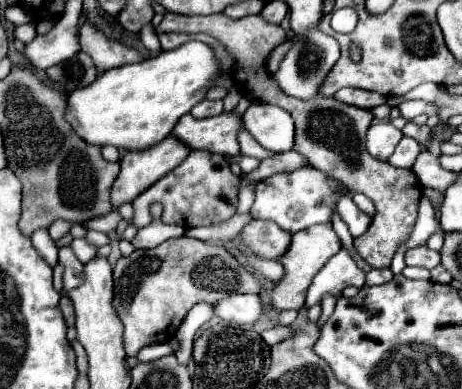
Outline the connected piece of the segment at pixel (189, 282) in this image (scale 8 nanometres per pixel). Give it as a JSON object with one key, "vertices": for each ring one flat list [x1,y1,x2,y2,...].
{"vertices":[[187,235,165,241,155,249,121,257,113,269,113,279,113,307,125,325,123,341,129,357,135,357,145,345,167,343,195,303,217,303,233,293,259,293,263,289,263,283,225,247,207,245]]}

